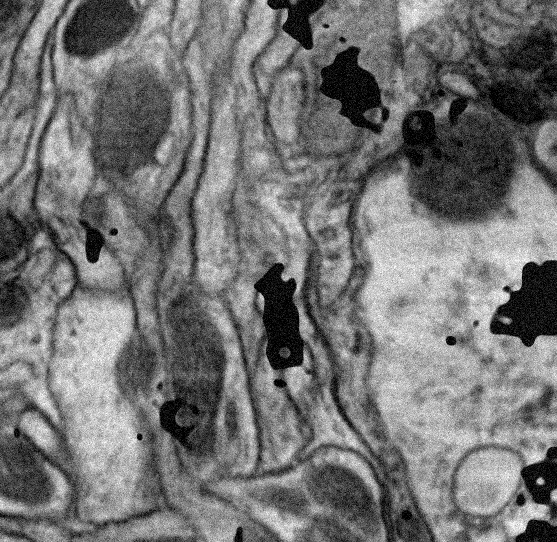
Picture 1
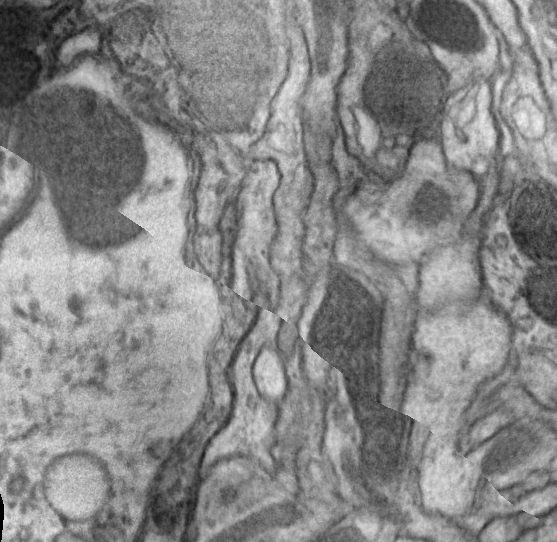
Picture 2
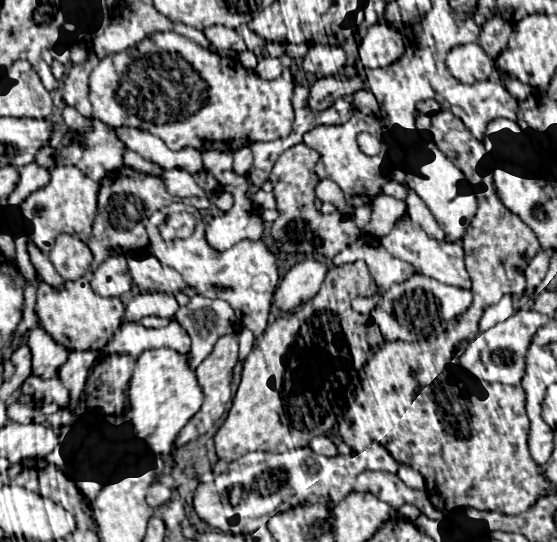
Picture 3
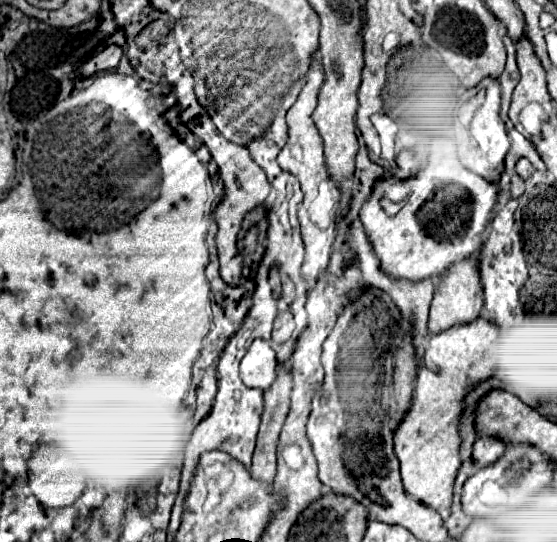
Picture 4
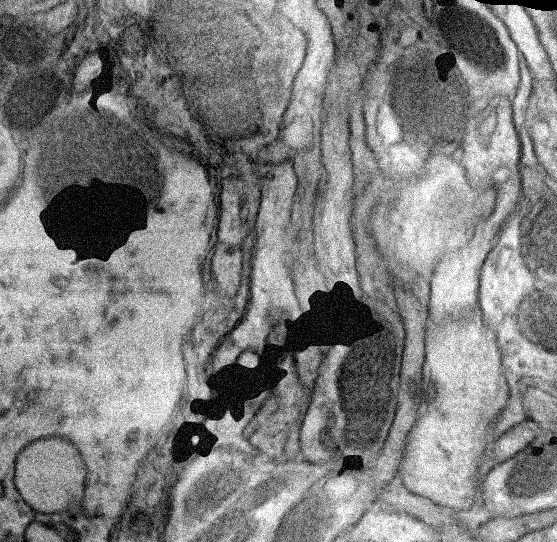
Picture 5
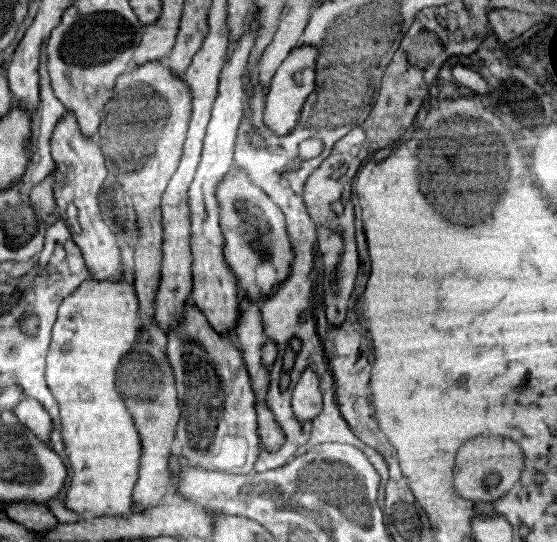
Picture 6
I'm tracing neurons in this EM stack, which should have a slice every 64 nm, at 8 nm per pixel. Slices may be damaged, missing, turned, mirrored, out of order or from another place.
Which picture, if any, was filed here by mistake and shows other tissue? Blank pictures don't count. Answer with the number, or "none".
3

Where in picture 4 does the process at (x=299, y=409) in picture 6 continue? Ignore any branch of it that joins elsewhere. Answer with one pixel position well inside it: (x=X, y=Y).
(x=258, y=370)

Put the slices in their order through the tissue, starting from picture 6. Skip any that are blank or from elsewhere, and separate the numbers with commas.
6, 1, 5, 2, 4

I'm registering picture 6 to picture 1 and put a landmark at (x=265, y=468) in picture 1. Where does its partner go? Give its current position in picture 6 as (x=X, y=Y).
(x=262, y=467)

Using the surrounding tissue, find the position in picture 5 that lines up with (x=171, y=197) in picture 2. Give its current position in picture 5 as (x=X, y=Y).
(x=195, y=214)

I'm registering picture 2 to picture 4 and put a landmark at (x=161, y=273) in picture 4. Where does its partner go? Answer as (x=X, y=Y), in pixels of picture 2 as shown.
(x=176, y=277)

